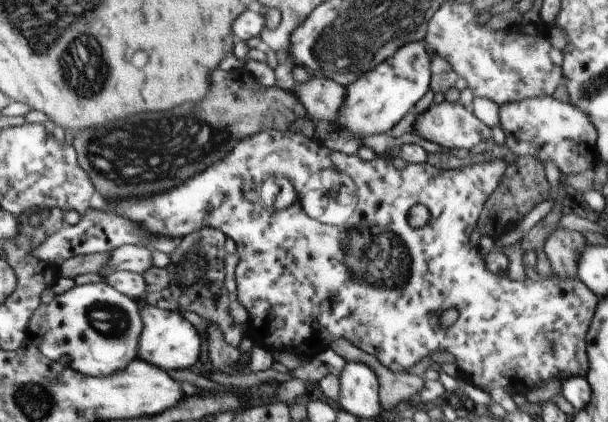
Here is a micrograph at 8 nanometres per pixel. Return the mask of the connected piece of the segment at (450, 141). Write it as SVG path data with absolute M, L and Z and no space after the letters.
M448 100L432 103L421 114L415 114L413 131L411 133L420 135L432 143L437 143L440 147L446 147L446 149L464 147L465 150L472 150L478 145L483 146L487 139L492 136L491 129L483 121L480 121L471 110L466 110L460 101L449 102Z

